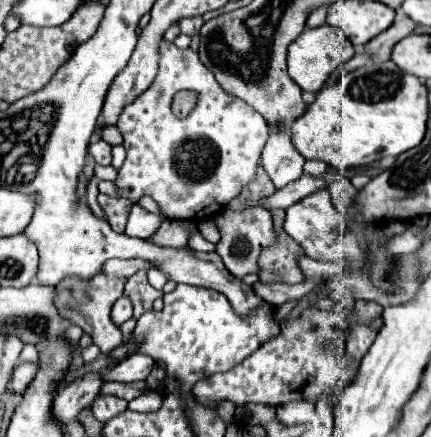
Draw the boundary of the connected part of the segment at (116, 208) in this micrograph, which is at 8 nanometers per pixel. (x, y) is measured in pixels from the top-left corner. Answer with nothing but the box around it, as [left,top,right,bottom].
[98,194,130,232]

